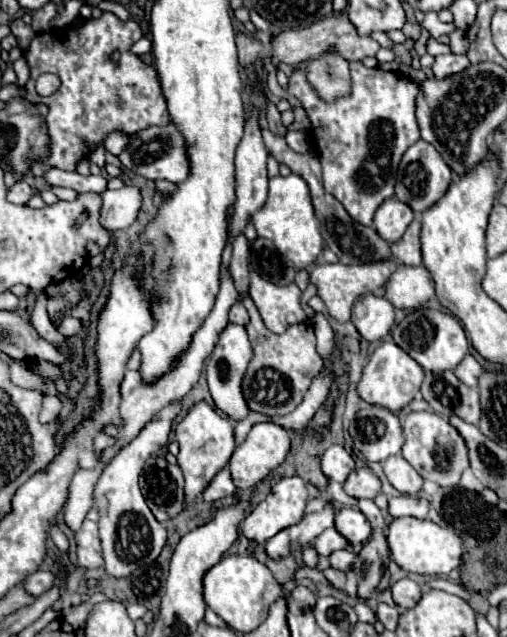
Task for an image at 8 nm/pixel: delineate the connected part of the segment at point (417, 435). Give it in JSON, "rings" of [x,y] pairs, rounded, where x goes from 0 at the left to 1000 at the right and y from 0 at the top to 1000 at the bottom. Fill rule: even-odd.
{"rings":[[[807,647],[795,659],[795,719],[838,750],[862,757],[866,763],[897,763],[909,744],[925,735],[925,716],[913,684],[878,656],[842,647]]]}

